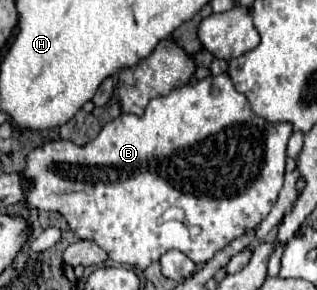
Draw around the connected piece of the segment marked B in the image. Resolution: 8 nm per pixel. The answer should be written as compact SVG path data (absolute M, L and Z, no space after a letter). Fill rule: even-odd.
M221 74L221 76L207 76L195 84L185 84L181 88L175 88L171 90L167 96L157 96L153 98L145 112L141 116L137 114L121 114L117 116L115 120L107 122L103 126L103 130L99 132L99 136L91 142L87 142L85 146L77 146L73 144L71 140L53 140L53 142L45 142L41 146L35 146L33 150L27 152L27 158L25 158L25 168L19 172L19 176L27 182L25 182L25 208L37 208L37 210L57 210L61 212L71 230L83 238L83 240L93 240L97 246L101 246L109 258L113 262L123 262L123 264L129 264L137 270L145 270L151 262L159 260L161 254L165 254L167 250L179 250L183 252L185 256L189 256L195 264L205 264L207 260L211 260L219 250L223 250L231 240L239 238L241 234L245 234L247 230L255 228L271 210L271 206L275 204L281 188L283 188L283 178L285 178L285 160L287 160L287 142L289 142L289 136L293 132L293 126L289 122L281 122L281 124L273 124L273 122L265 122L263 118L255 116L249 108L249 102L247 98L237 92L233 88L233 82L229 78L229 74ZM211 86L217 88L217 94L211 92ZM167 208L181 208L185 212L185 220L187 224L185 226L179 226L179 224L169 224L169 222L163 222L159 224L159 218L163 216L163 212ZM191 226L195 226L199 232L193 236L191 234Z

